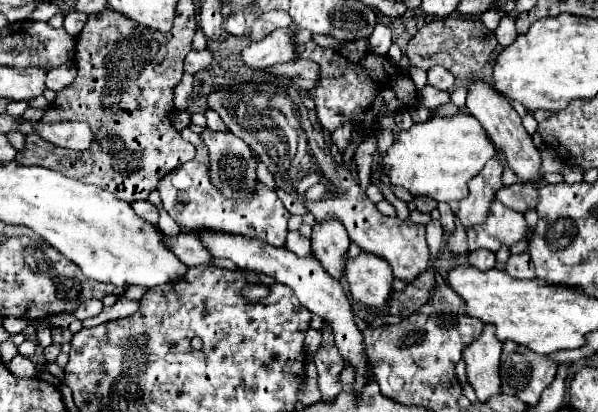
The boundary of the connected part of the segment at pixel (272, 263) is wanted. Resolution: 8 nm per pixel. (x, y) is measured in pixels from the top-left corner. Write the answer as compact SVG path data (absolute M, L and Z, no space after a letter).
M212 230L210 234L200 234L198 240L202 242L202 246L206 246L206 250L210 250L210 254L214 258L228 258L240 270L258 270L262 274L272 276L276 282L292 288L292 292L302 302L302 306L306 306L310 312L318 314L320 318L324 318L332 326L336 346L342 354L342 358L346 360L348 366L356 368L356 382L352 384L352 390L362 392L362 388L368 384L368 380L364 376L368 364L366 364L362 334L360 334L358 326L354 324L354 312L352 312L350 300L346 298L346 294L342 290L342 284L336 278L332 278L330 274L326 274L326 270L322 268L322 264L314 256L300 258L286 248L276 248L276 246L264 244L258 238L242 238L238 234L218 234L216 230Z

